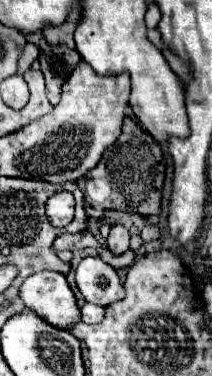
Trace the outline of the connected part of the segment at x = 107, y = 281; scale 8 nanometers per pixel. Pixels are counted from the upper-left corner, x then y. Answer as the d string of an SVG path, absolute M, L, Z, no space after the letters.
M84 257L74 275L80 293L88 303L106 307L124 297L122 281L116 269L104 263L100 257Z

